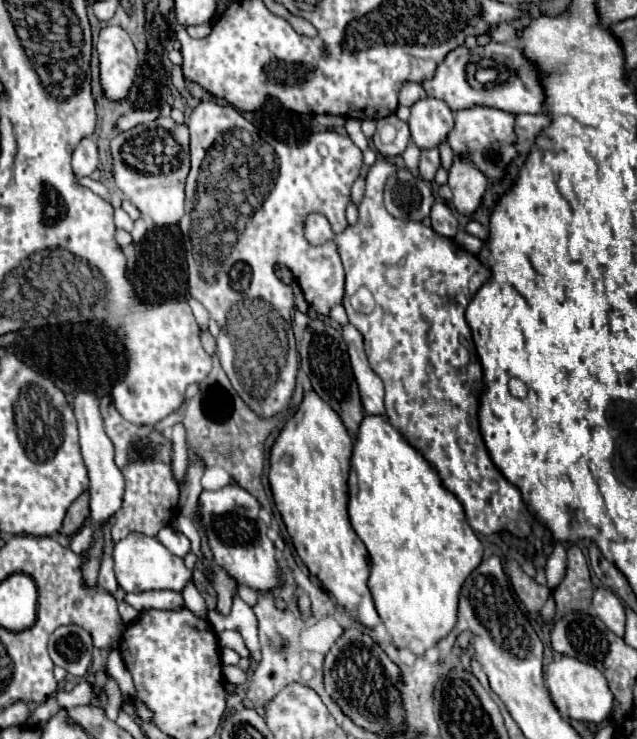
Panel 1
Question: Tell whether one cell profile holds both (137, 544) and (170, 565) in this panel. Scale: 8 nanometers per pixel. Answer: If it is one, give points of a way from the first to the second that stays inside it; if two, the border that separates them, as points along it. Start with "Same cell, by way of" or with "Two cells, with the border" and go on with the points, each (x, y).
Same cell, by way of (154, 552)

